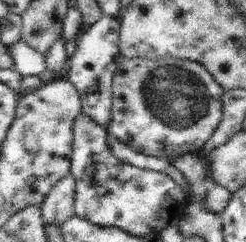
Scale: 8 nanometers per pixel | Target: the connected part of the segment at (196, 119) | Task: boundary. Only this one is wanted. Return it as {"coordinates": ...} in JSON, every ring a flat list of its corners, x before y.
{"coordinates":[[177,57,127,59,115,72,112,84,113,110,108,134,135,152,173,162,187,153,199,153,222,119,225,91,200,62]]}

